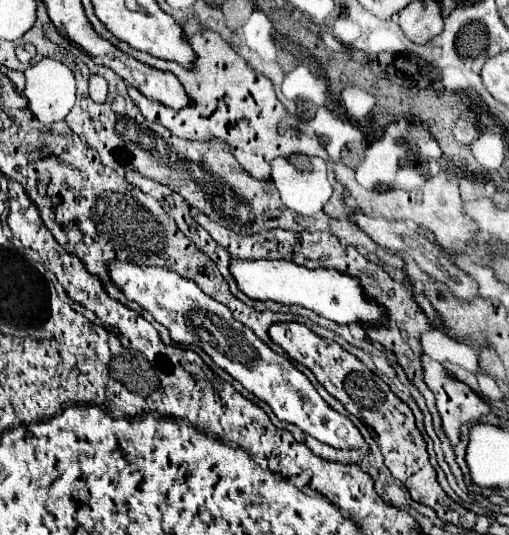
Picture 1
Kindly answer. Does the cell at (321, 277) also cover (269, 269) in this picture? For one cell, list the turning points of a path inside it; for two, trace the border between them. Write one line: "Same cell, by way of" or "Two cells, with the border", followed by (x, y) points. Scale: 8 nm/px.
Same cell, by way of (295, 280)

